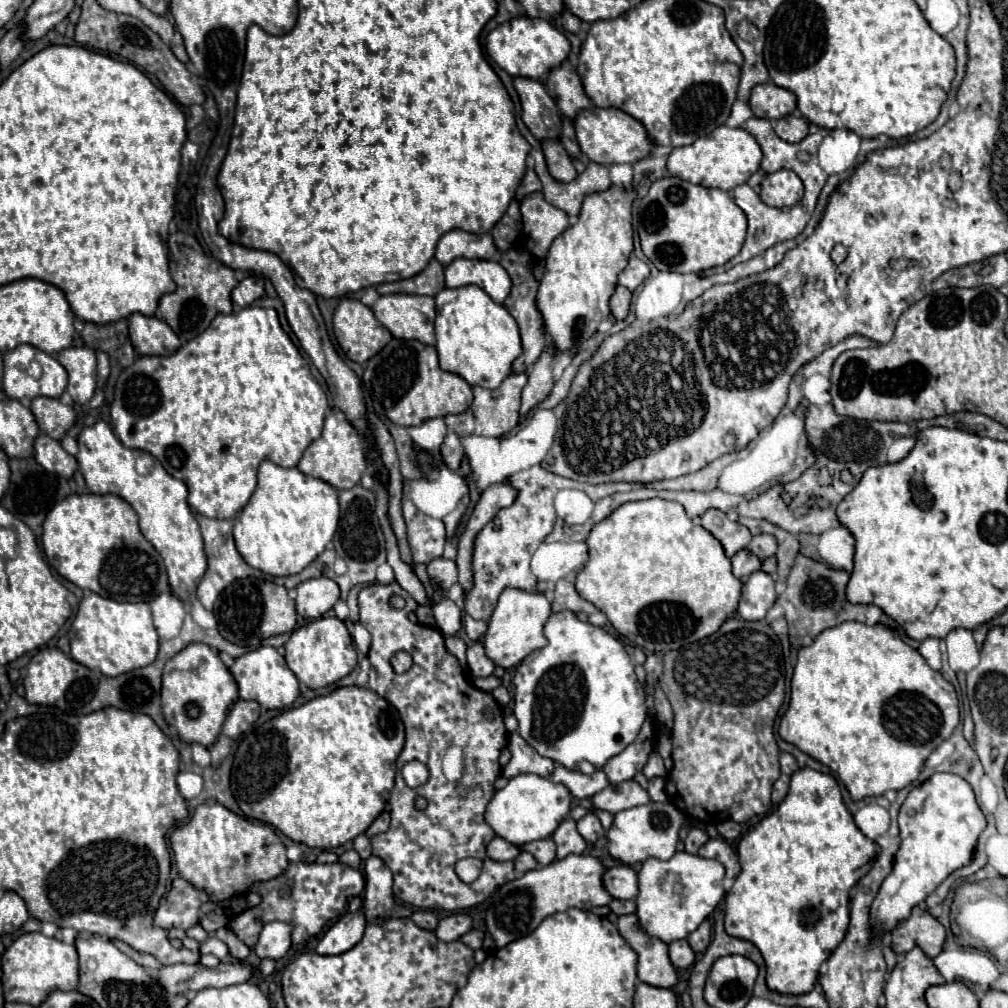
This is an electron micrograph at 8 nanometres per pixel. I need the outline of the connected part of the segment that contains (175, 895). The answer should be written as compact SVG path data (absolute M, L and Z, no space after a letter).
M177 876L171 884L171 890L167 898L159 902L159 908L155 910L153 924L157 928L181 928L187 930L195 924L199 924L199 908L209 902L211 896L207 892L195 888L191 882Z

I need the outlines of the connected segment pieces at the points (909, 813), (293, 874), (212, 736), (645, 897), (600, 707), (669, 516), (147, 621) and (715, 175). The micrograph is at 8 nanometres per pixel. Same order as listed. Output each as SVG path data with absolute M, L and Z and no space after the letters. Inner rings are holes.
M933 774L929 780L909 792L899 810L901 846L893 860L891 874L883 880L871 908L869 924L873 940L895 930L913 906L923 902L953 870L971 862L977 836L987 826L977 806L973 788L955 774Z
M291 862L289 874L281 874L267 882L255 882L251 886L253 892L261 896L261 904L247 908L229 920L227 928L249 948L257 944L259 932L269 922L285 922L291 924L291 942L293 946L303 944L311 938L317 938L331 922L335 922L347 908L347 902L353 894L351 888L365 888L363 873L347 864L317 864L317 862ZM289 882L289 894L283 894L283 884ZM261 916L263 924L257 924L255 918Z
M203 642L187 644L163 668L163 716L169 724L177 728L179 736L185 742L211 746L217 740L225 716L235 700L239 700L239 688L235 684L235 678L219 658L219 652Z
M675 852L671 860L649 858L639 870L639 894L635 898L639 924L649 936L663 940L665 944L687 938L721 902L725 868L717 860L707 860L687 852Z
M569 610L549 616L545 638L547 646L533 650L515 670L513 712L519 722L519 736L523 736L523 740L527 740L527 744L531 744L541 756L547 756L569 770L583 772L583 762L603 768L611 756L619 754L637 738L647 718L645 692L637 682L631 658L617 638L603 628L577 620Z
M651 498L651 500L639 500L639 502L627 502L621 504L617 510L613 510L605 520L601 520L599 524L593 526L593 530L587 536L587 548L589 548L589 560L587 564L579 570L577 580L575 580L575 590L579 592L579 596L583 596L587 602L595 604L613 624L613 628L629 638L633 644L637 644L639 648L647 650L647 652L667 652L667 650L679 650L685 644L697 642L713 632L719 630L719 626L733 616L739 596L741 596L741 580L737 580L731 574L731 560L725 556L723 546L715 540L715 536L711 536L711 532L707 532L703 526L693 524L691 518L687 518L685 508L677 502L669 502L669 500L661 500L661 498Z
M95 592L83 596L69 630L69 640L71 658L87 668L99 668L105 676L119 676L143 668L155 660L159 650L159 636L147 602L115 602Z
M719 126L709 136L695 140L689 146L673 148L667 160L667 168L673 176L705 186L705 188L719 188L719 190L733 190L739 184L745 184L751 174L759 170L761 164L761 148L757 140L743 128L729 128Z

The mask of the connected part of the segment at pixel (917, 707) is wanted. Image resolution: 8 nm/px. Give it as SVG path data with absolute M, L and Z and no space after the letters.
M843 622L835 628L827 628L823 630L811 646L803 646L797 654L797 664L793 670L793 678L791 678L791 700L789 700L789 708L787 712L781 716L779 722L779 736L789 742L795 744L801 752L809 754L811 758L819 760L821 764L829 766L845 784L845 788L849 790L849 794L853 796L853 800L861 800L865 796L881 796L887 790L901 790L905 786L909 786L921 772L923 762L927 760L927 756L931 754L933 748L937 748L943 740L947 740L951 736L951 732L955 730L955 726L959 724L959 702L957 702L957 694L955 688L941 676L941 672L935 672L927 666L927 662L923 660L923 656L913 650L911 646L907 646L891 628L883 626L883 624L875 624L875 626L865 626L863 622Z

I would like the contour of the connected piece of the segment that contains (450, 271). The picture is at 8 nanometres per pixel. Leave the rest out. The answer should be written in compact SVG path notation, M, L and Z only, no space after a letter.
M455 258L445 268L445 284L449 288L459 288L467 284L477 284L483 288L497 304L503 304L511 290L511 280L505 268L493 260L471 260Z

